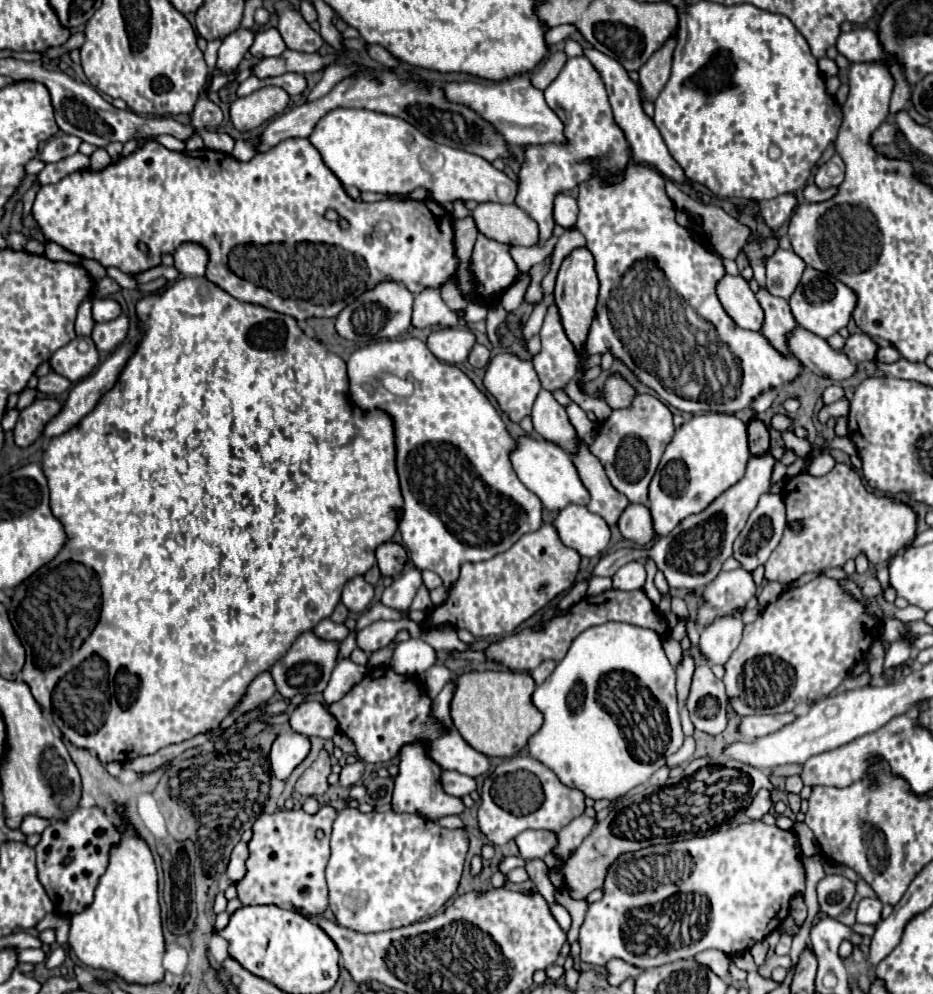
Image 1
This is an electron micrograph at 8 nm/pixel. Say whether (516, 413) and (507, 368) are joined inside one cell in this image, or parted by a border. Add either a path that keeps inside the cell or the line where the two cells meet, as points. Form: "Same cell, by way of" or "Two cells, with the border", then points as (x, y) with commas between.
Same cell, by way of (518, 391)

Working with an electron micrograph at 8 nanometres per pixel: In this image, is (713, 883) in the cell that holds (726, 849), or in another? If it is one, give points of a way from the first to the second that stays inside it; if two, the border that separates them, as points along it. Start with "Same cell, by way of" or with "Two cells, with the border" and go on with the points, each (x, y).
Same cell, by way of (716, 864)

